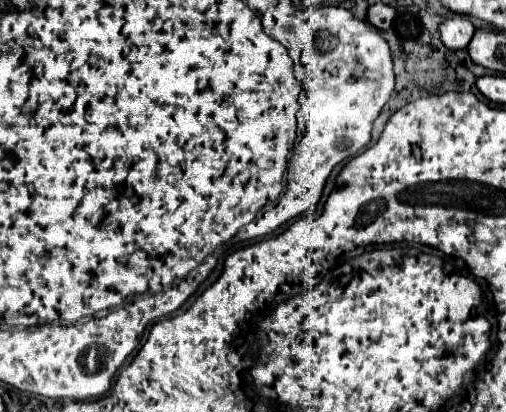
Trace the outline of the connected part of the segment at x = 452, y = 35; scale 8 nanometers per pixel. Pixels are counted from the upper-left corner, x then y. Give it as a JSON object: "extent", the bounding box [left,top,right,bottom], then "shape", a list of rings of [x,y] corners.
{"extent":[439,16,475,50],"shape":[[[461,16],[445,18],[445,20],[439,24],[441,42],[443,42],[447,48],[451,48],[451,50],[467,48],[473,32],[475,32],[475,26],[471,24],[471,20],[469,20],[469,18],[461,18]]]}

